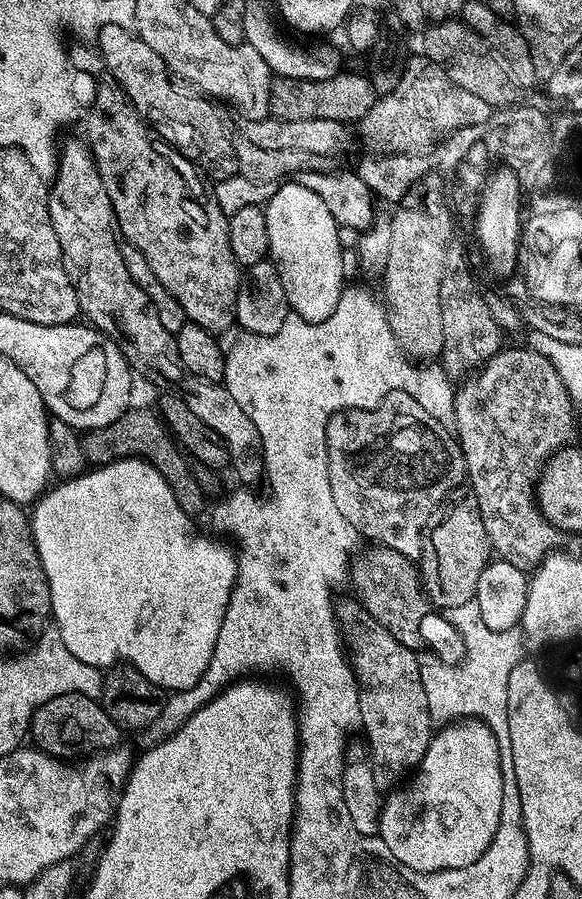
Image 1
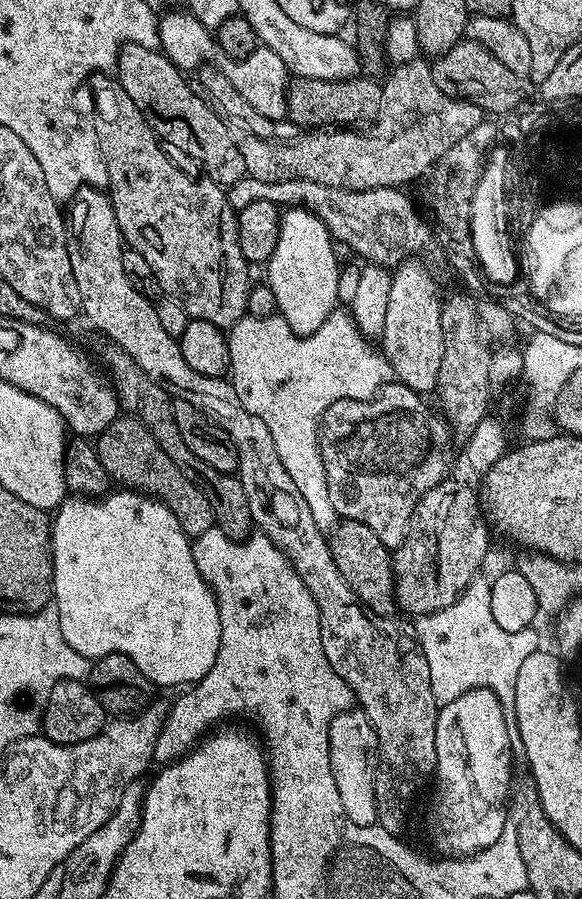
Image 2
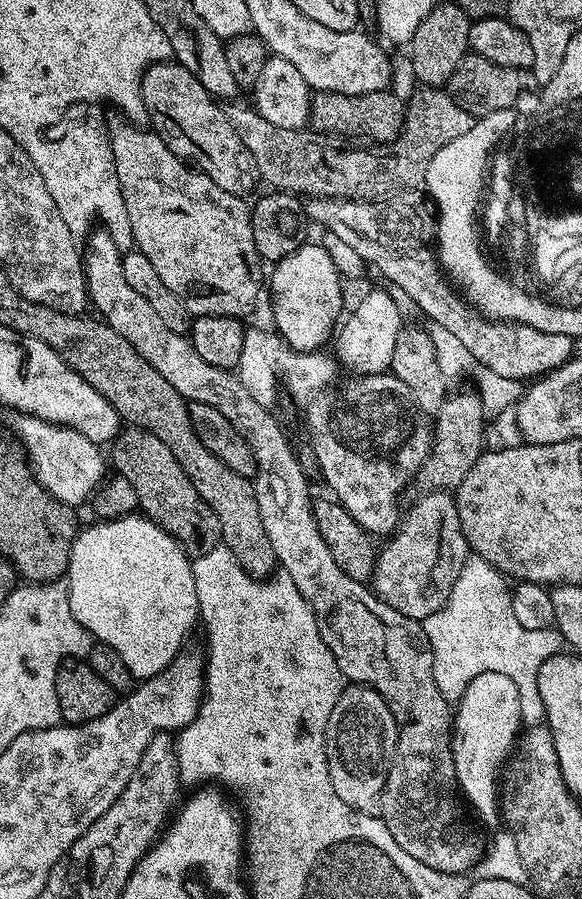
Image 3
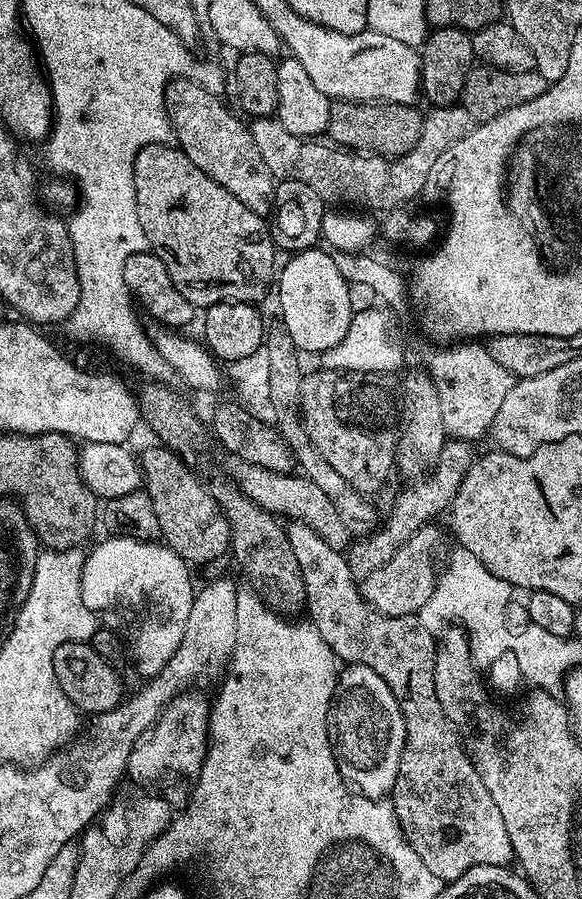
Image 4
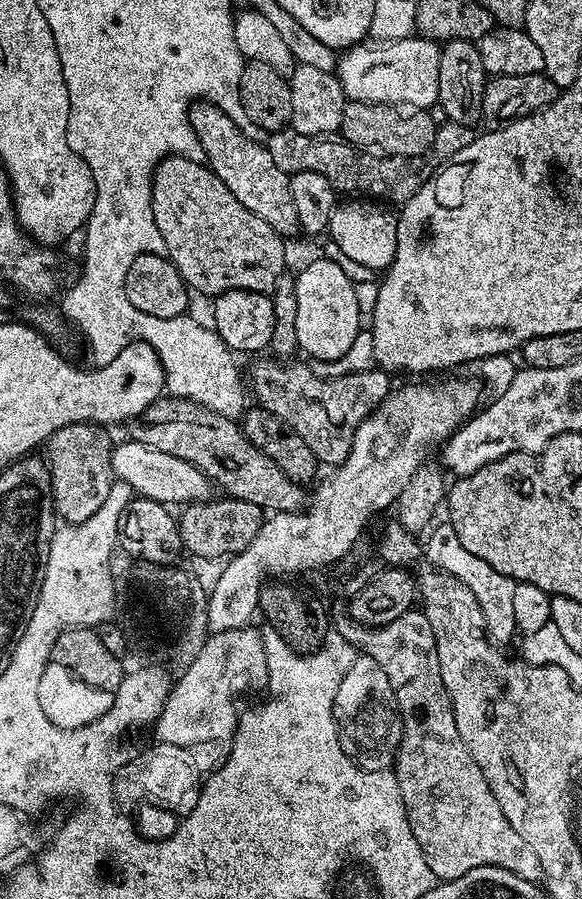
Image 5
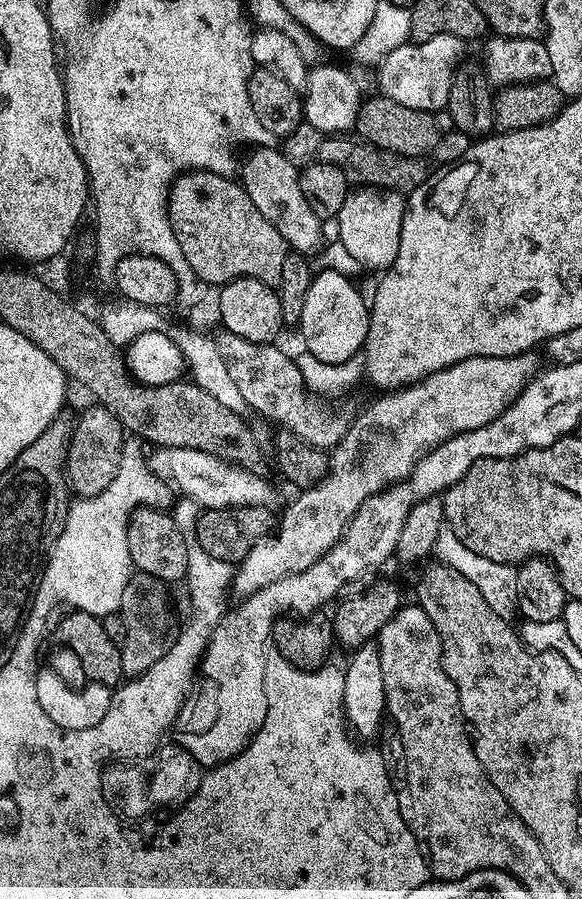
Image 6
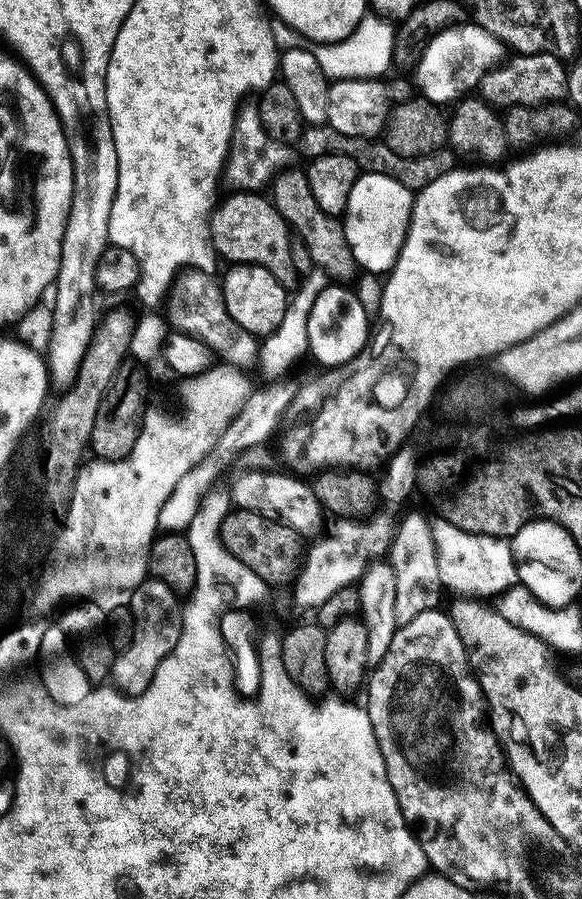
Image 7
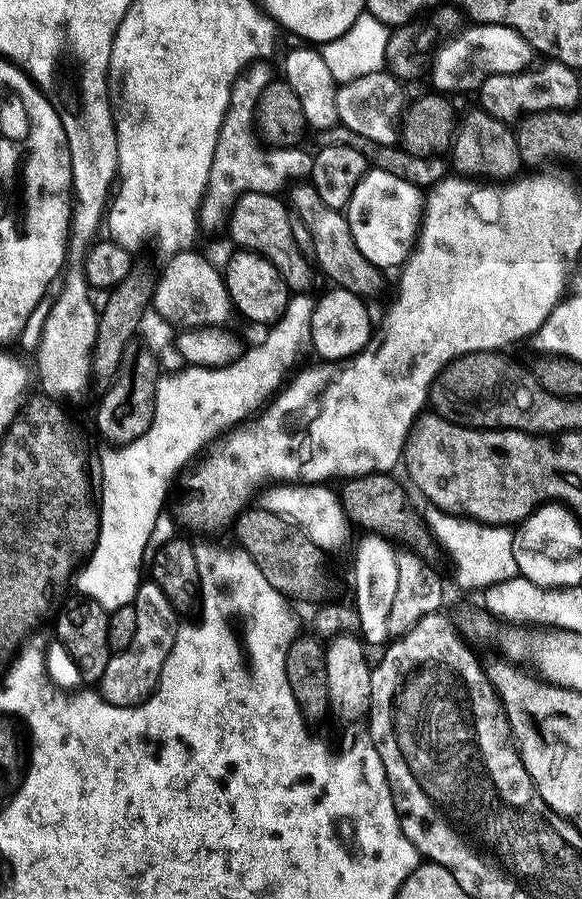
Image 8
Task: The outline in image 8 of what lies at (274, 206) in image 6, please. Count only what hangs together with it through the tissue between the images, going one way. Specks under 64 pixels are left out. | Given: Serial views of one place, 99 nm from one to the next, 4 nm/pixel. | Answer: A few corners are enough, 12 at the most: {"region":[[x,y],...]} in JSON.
{"region":[[311,182],[290,208],[314,238],[315,267],[335,287],[369,298],[384,288],[345,213]]}

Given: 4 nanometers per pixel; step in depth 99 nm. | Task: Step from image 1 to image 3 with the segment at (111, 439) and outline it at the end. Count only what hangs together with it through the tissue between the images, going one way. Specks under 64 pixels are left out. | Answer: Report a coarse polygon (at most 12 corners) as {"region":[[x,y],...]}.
{"region":[[146,430],[111,441],[139,511],[189,557],[221,543],[214,510]]}

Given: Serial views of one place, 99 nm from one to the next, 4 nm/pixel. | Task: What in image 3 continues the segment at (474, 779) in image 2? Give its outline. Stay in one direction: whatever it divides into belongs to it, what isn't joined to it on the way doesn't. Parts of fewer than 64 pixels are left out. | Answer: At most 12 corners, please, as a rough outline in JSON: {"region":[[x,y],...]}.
{"region":[[478,674],[454,708],[467,807],[500,816],[502,769],[522,732],[511,676]]}

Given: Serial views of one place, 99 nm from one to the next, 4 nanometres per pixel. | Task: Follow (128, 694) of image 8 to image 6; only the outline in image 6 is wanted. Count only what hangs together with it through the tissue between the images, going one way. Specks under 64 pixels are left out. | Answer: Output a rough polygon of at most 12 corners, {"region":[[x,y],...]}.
{"region":[[133,571],[119,609],[125,677],[174,646],[169,585]]}

